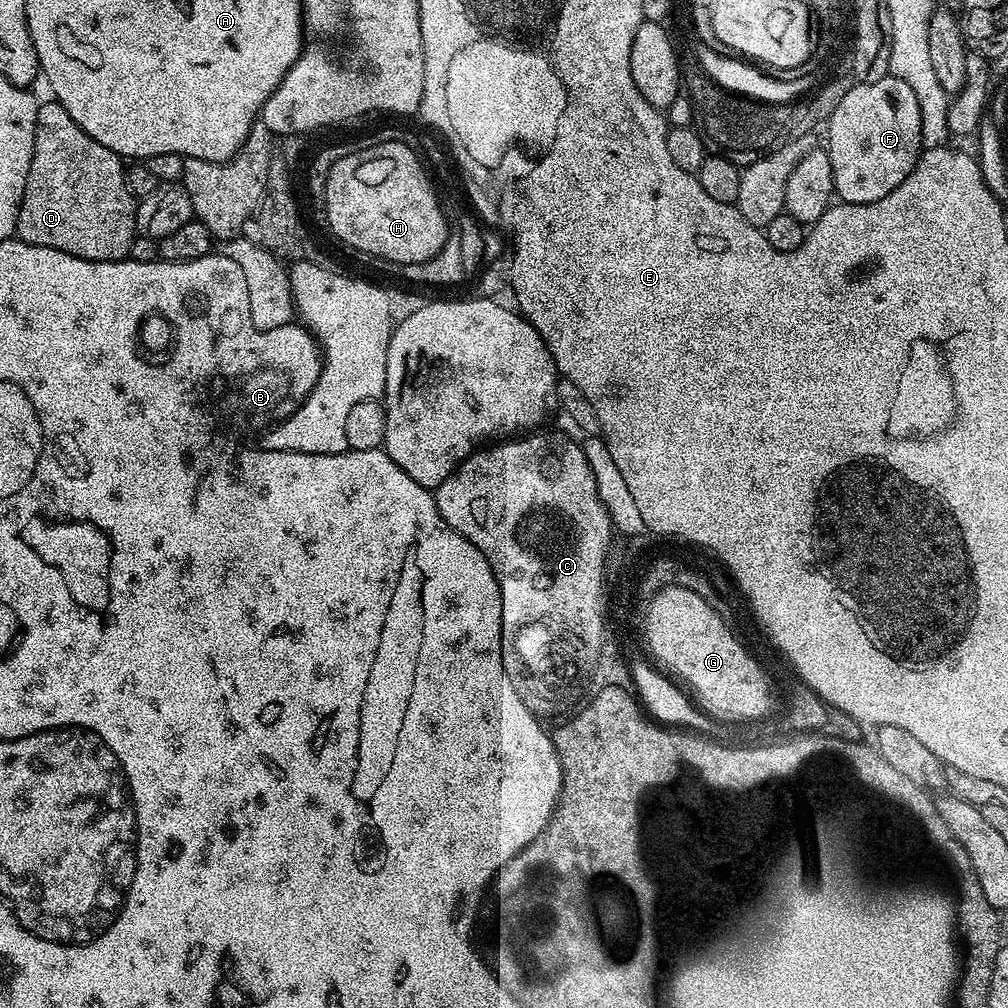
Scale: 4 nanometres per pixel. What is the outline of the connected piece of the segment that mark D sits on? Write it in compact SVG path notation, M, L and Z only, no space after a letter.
M48 98L48 101L41 103L36 109L36 129L34 130L34 154L30 158L30 174L26 178L26 186L24 187L24 197L20 203L18 210L18 222L16 223L16 236L21 240L25 240L28 244L34 246L46 246L54 250L62 250L71 256L77 256L83 260L114 260L123 261L128 255L131 248L131 242L138 235L136 230L136 205L134 194L126 186L125 161L114 150L106 150L106 146L102 146L102 142L94 142L94 138L90 138L90 134L86 134L86 130L82 130L82 126L78 126L78 122L74 122L74 118L70 118L70 114L66 114L66 110L61 104L57 104L55 99Z

